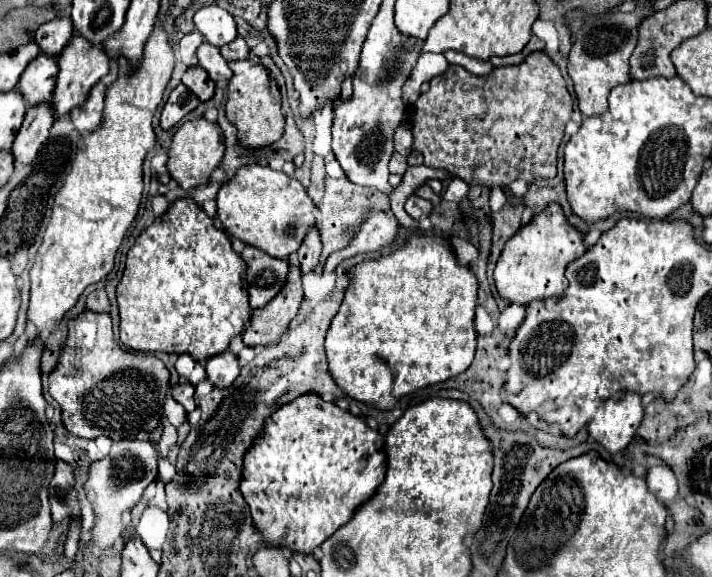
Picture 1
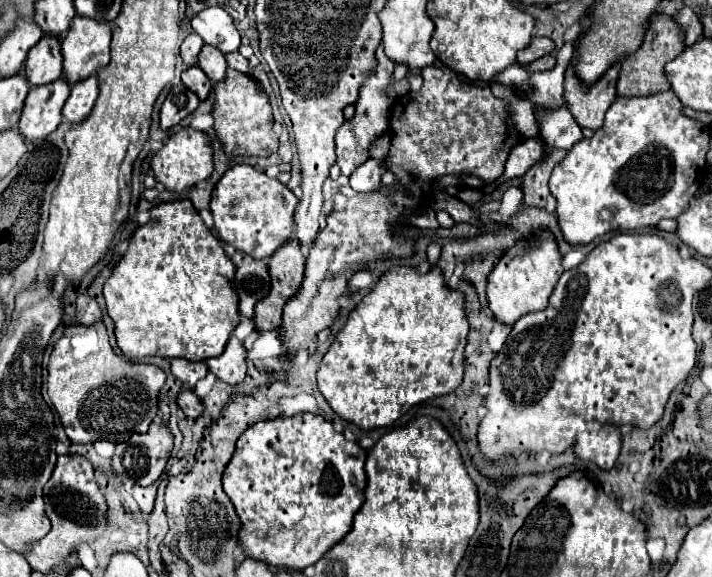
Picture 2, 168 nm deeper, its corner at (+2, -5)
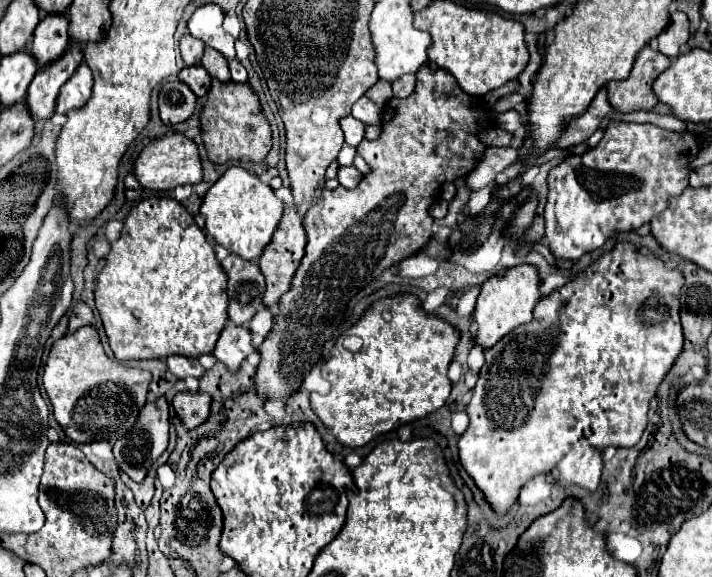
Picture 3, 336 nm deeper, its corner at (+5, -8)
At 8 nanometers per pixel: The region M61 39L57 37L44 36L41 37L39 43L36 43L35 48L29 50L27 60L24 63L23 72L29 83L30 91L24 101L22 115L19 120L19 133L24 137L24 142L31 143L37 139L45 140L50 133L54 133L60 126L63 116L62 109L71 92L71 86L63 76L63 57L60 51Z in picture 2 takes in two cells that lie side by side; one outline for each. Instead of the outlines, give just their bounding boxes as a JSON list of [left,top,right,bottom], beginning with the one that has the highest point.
[[23,37,63,88],[18,78,71,142]]

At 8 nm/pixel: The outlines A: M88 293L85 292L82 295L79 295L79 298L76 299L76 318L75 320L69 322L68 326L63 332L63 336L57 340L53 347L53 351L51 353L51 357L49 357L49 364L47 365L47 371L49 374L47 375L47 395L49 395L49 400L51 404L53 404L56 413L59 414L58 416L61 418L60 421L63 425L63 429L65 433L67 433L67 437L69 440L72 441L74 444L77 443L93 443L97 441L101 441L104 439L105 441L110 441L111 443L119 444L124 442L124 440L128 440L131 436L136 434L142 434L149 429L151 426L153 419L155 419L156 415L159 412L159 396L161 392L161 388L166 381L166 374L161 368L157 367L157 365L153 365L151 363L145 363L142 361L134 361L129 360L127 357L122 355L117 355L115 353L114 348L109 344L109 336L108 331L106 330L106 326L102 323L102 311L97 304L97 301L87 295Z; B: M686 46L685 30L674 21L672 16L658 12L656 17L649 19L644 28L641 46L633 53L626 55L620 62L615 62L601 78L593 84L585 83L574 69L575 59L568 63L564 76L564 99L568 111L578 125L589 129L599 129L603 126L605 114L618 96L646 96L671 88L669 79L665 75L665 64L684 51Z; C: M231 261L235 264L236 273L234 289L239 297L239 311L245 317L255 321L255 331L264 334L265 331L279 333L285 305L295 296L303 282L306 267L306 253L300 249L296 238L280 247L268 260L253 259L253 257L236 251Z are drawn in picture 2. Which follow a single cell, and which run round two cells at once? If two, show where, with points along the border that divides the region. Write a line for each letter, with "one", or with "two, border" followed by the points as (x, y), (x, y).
A: two, border (74, 320), (82, 324), (91, 324), (96, 320), (100, 321)
B: two, border (620, 62), (618, 76), (615, 81), (616, 93), (618, 95)
C: two, border (268, 260), (270, 289), (253, 307), (253, 317)

